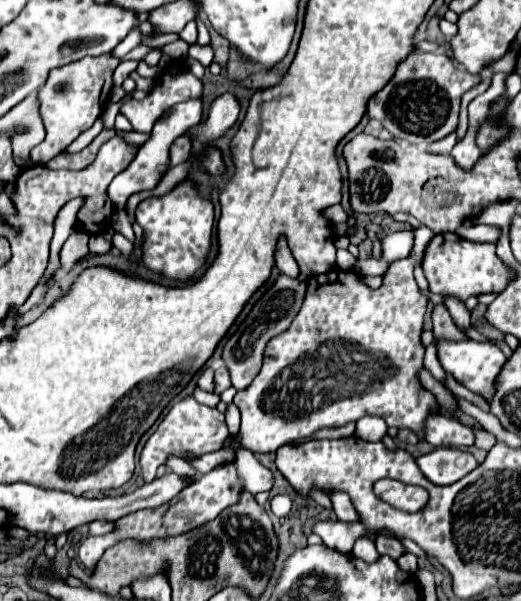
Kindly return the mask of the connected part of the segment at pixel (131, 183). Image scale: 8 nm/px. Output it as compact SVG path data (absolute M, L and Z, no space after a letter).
M192 99L192 101L176 103L174 107L170 107L170 111L166 111L166 115L162 115L162 119L158 119L158 123L154 123L150 139L138 149L138 155L134 157L134 161L130 163L130 167L126 167L126 171L122 171L122 175L116 175L114 181L108 187L110 201L114 203L116 209L124 209L126 199L132 193L156 187L158 179L168 169L168 149L170 149L170 145L174 143L174 139L178 139L180 135L184 135L192 125L196 125L198 119L202 119L202 101L200 99Z

